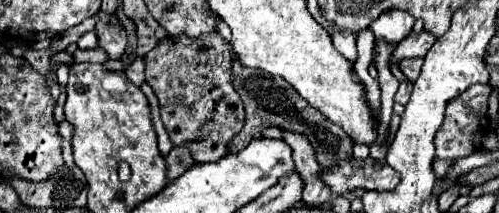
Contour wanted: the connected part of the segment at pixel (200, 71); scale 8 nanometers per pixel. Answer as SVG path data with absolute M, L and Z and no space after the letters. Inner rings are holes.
M217 31L205 33L197 39L187 35L173 35L161 41L145 57L145 81L161 105L161 121L173 145L191 149L197 163L219 161L227 155L227 143L243 127L243 103L231 83L233 51Z

